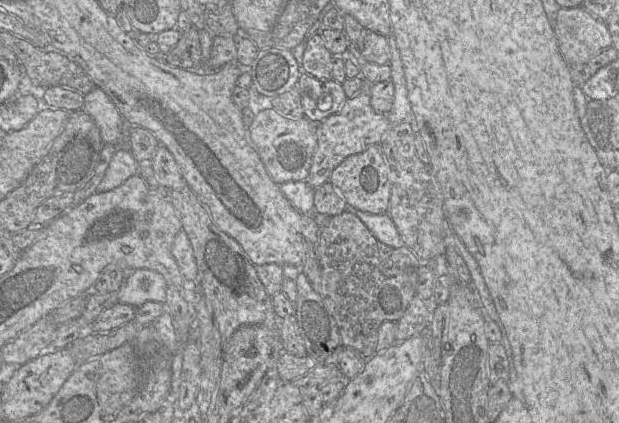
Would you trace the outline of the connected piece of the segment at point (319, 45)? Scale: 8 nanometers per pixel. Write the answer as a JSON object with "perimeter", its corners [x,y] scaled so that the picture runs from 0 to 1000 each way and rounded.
{"perimeter":[[[515,78],[506,83],[496,99],[488,139],[488,170],[519,191],[536,187],[536,128],[525,111]]]}

